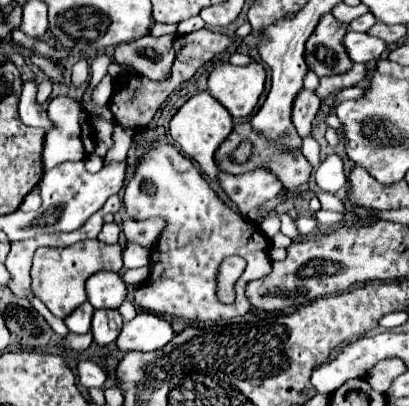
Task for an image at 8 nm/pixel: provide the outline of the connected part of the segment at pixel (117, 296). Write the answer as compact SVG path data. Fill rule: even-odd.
M99 271L87 279L87 299L95 309L117 309L127 295L127 285L119 273Z

